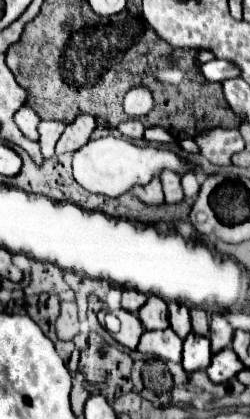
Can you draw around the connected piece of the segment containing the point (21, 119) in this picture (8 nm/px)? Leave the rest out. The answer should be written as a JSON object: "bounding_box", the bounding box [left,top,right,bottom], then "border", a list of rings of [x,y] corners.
{"bounding_box":[16,106,42,140],"border":[[[24,106],[24,108],[20,108],[20,112],[16,112],[16,124],[30,140],[38,140],[38,124],[40,122],[42,122],[40,116],[30,106]]]}

